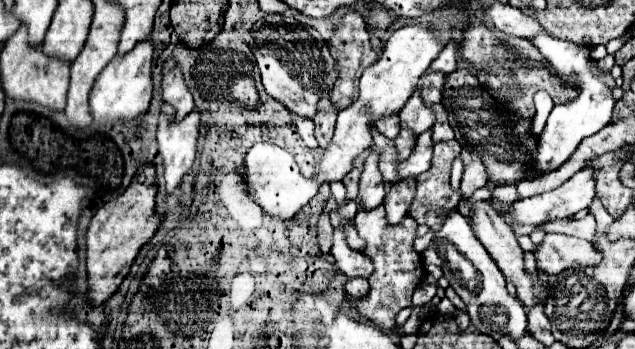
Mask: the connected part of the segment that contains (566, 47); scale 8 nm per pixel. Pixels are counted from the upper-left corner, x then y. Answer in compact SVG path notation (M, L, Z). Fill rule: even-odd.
M538 32L534 38L530 38L530 42L540 50L540 54L546 58L548 66L554 70L554 74L560 76L568 86L578 90L578 96L574 100L568 100L566 104L558 104L552 108L548 122L546 122L546 128L540 134L536 166L540 172L546 174L546 172L560 168L572 156L572 152L578 148L582 138L596 134L598 130L602 130L610 122L616 98L612 96L612 88L608 84L604 84L592 72L590 48L560 40L552 34L546 34L546 32Z

